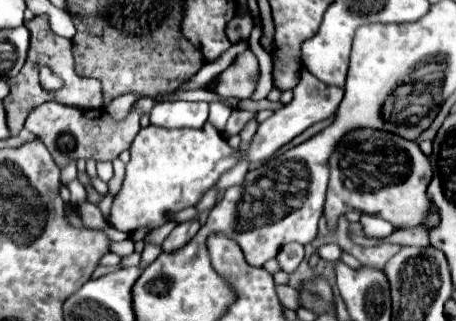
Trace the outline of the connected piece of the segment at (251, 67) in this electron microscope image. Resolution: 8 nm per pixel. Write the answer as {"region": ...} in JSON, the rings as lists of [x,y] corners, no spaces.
{"region":[[[247,49],[241,53],[231,67],[227,67],[219,75],[219,83],[215,91],[221,97],[235,97],[235,99],[249,99],[259,79],[259,65],[255,55]]]}

